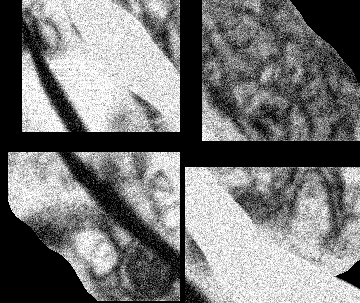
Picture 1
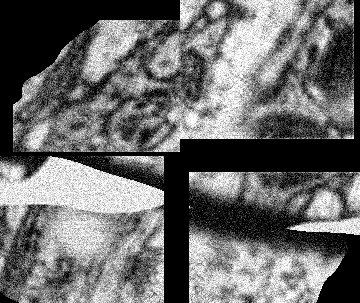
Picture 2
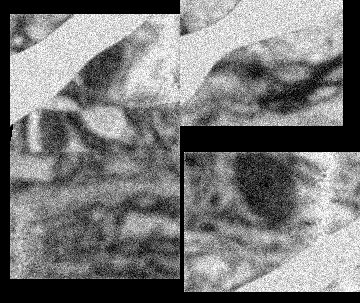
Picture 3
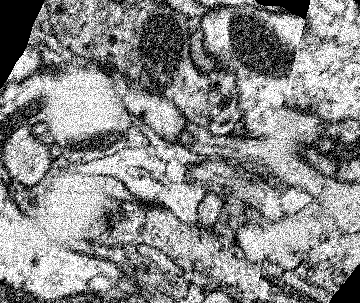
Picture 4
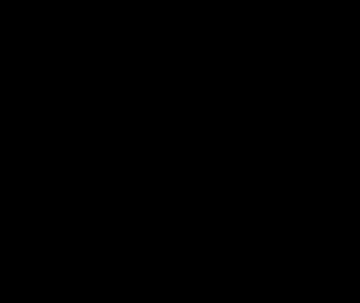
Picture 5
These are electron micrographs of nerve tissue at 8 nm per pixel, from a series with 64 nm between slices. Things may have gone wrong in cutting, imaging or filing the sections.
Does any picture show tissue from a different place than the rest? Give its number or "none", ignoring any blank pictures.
none

